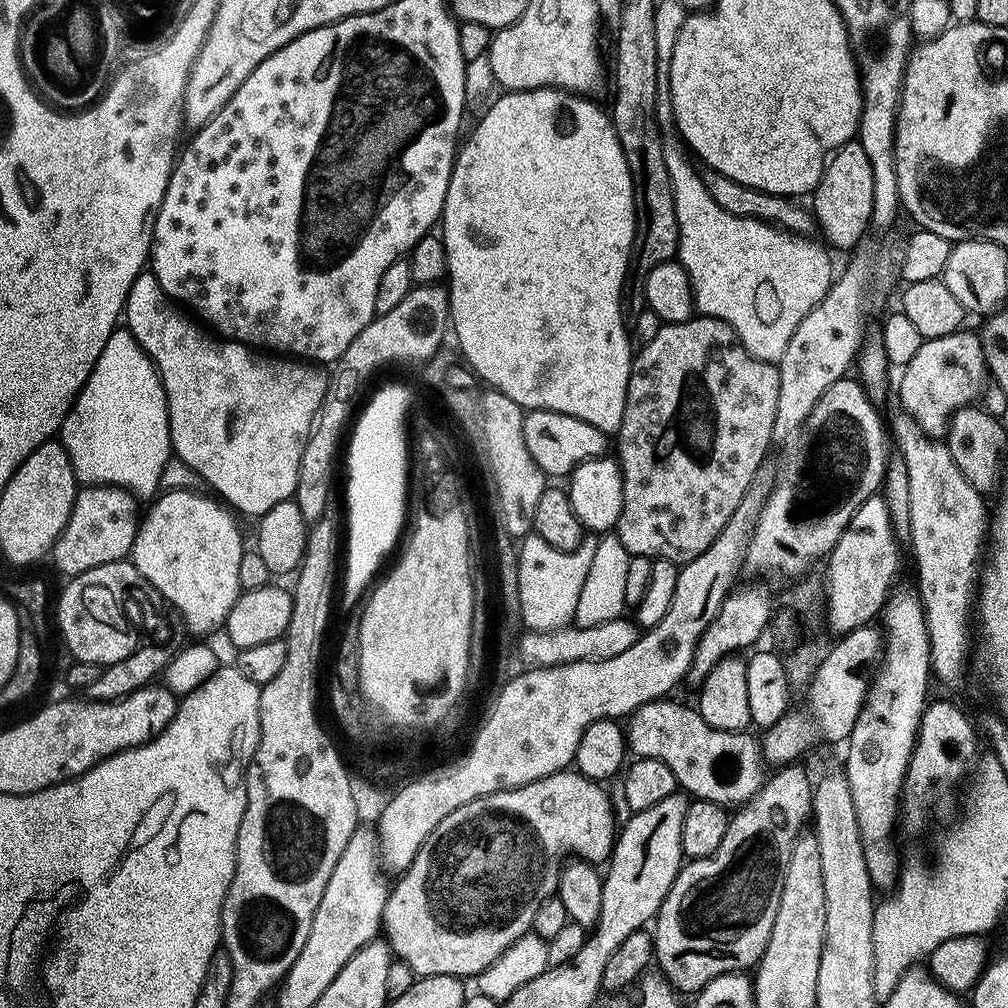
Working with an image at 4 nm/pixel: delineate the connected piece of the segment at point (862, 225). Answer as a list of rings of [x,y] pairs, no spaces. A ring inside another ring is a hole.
[[[859,139],[849,140],[832,153],[815,192],[811,193],[811,200],[815,227],[829,245],[852,248],[863,238],[864,231],[869,231],[874,206],[874,170],[870,168],[870,158],[866,158],[866,150],[862,150]]]

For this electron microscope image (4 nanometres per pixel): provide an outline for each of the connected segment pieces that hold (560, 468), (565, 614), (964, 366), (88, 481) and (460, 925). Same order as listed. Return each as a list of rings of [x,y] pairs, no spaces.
[[[545,408],[525,411],[522,438],[526,438],[526,450],[534,458],[545,477],[564,476],[577,471],[587,460],[596,460],[604,452],[605,433],[599,432],[584,420],[566,414],[551,412]]]
[[[529,534],[519,545],[518,586],[520,587],[523,623],[533,632],[554,632],[573,623],[578,594],[582,594],[582,582],[594,559],[596,540],[586,538],[573,552],[554,550],[540,536]]]
[[[967,330],[925,340],[922,346],[918,346],[918,354],[914,354],[914,358],[903,365],[901,372],[904,373],[900,376],[899,407],[915,418],[917,426],[925,434],[947,433],[953,414],[975,401],[972,399],[976,396],[976,380],[972,372],[984,377],[989,375],[980,337],[975,331]]]
[[[117,327],[110,338],[106,338],[106,346],[102,346],[102,354],[98,354],[98,362],[94,362],[90,378],[86,378],[82,390],[72,403],[72,409],[60,426],[58,440],[63,444],[81,485],[110,484],[113,488],[125,488],[137,498],[157,495],[156,487],[164,476],[168,456],[170,460],[173,455],[168,403],[156,363],[150,359],[127,327]]]
[[[575,770],[555,772],[521,788],[503,788],[500,792],[486,794],[458,806],[438,825],[431,825],[432,833],[417,850],[412,865],[397,884],[391,885],[384,907],[382,932],[386,943],[399,959],[411,966],[417,977],[476,978],[511,946],[510,936],[514,937],[514,930],[470,930],[472,926],[460,920],[462,908],[456,912],[458,902],[470,902],[464,890],[464,886],[470,884],[470,874],[464,874],[464,870],[474,870],[478,862],[482,862],[486,870],[486,860],[496,858],[496,852],[502,850],[500,846],[506,840],[490,838],[502,826],[506,828],[506,816],[516,816],[518,820],[522,818],[529,822],[544,834],[544,846],[550,844],[556,848],[556,852],[544,848],[538,850],[532,858],[538,864],[542,864],[546,852],[552,852],[556,856],[554,860],[550,858],[550,862],[560,863],[554,866],[562,866],[571,856],[597,866],[603,865],[611,857],[618,837],[618,821],[612,809],[609,789]]]

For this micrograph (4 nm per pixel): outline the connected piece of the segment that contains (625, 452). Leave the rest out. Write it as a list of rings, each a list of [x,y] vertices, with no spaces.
[[[697,315],[681,324],[664,324],[658,330],[658,334],[654,334],[654,338],[643,341],[641,348],[644,349],[641,352],[639,349],[635,353],[632,362],[624,417],[620,423],[620,431],[615,437],[616,452],[620,455],[618,470],[624,475],[624,485],[622,486],[622,514],[618,518],[614,534],[620,539],[622,546],[626,546],[628,555],[633,558],[648,556],[647,558],[669,560],[677,566],[683,566],[698,558],[698,554],[706,554],[706,550],[710,550],[714,538],[722,534],[726,522],[730,522],[734,510],[738,510],[738,502],[746,494],[758,466],[769,455],[768,447],[773,447],[772,431],[774,414],[778,410],[780,370],[773,361],[759,360],[750,355],[740,345],[736,331],[725,320],[716,320],[712,316]]]

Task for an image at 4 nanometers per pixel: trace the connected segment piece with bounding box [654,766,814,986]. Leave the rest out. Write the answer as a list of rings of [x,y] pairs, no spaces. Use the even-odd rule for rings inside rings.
[[[784,766],[779,769],[777,776],[769,775],[765,779],[764,784],[760,788],[760,792],[755,798],[748,801],[747,805],[739,809],[740,812],[731,817],[728,821],[728,829],[726,830],[726,838],[722,838],[722,846],[718,846],[718,850],[714,850],[714,854],[703,856],[697,860],[689,859],[687,863],[681,867],[679,874],[674,878],[674,882],[670,886],[670,890],[666,894],[666,898],[662,902],[659,912],[654,917],[654,925],[656,924],[656,932],[654,931],[654,960],[658,965],[659,971],[672,981],[673,985],[680,984],[696,984],[695,986],[703,986],[711,982],[714,978],[718,978],[727,972],[744,972],[745,970],[755,969],[760,963],[762,954],[768,945],[770,934],[774,930],[774,922],[778,914],[778,902],[782,898],[782,886],[784,885],[784,865],[787,861],[792,846],[796,842],[797,836],[801,835],[804,823],[809,823],[812,816],[812,793],[814,791],[813,777],[808,777],[802,769],[796,768],[800,766]]]

